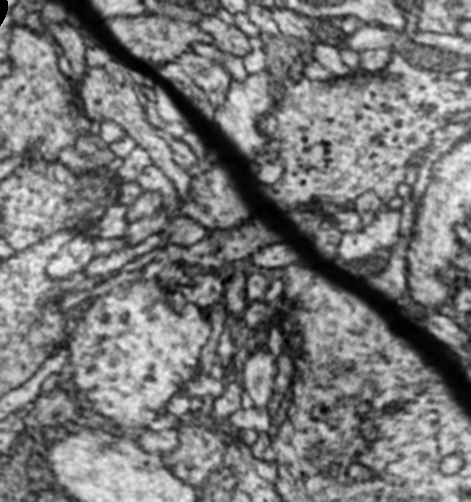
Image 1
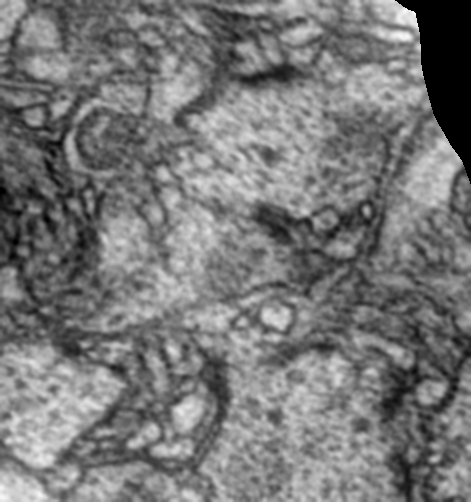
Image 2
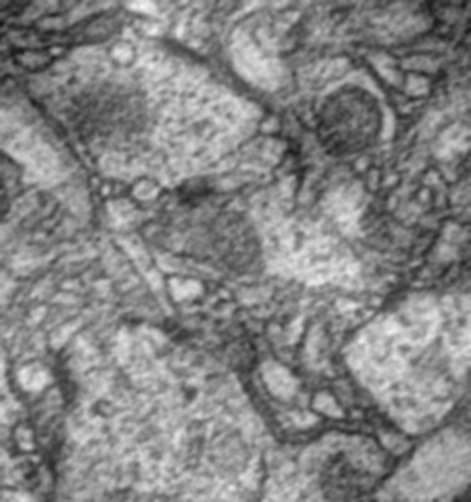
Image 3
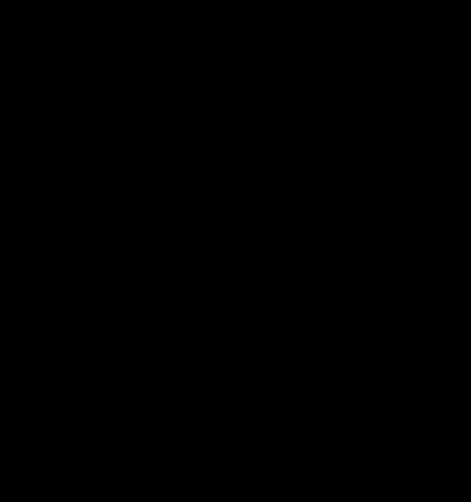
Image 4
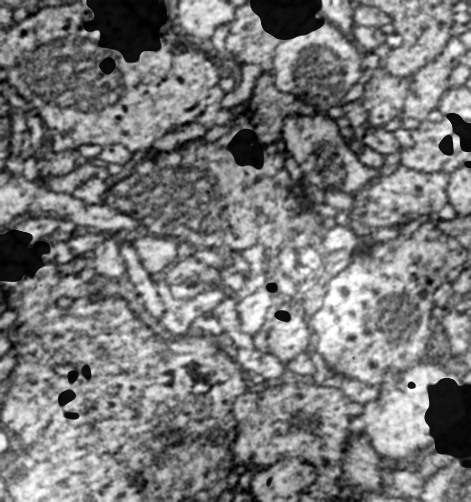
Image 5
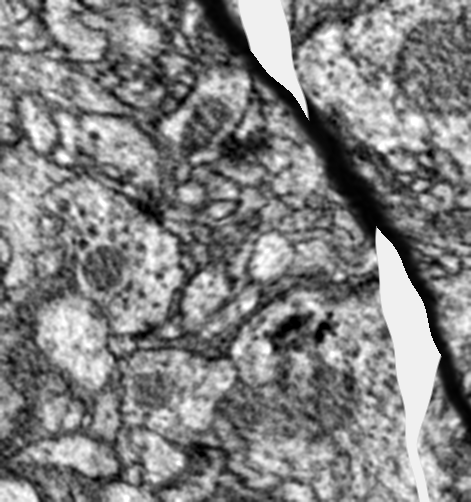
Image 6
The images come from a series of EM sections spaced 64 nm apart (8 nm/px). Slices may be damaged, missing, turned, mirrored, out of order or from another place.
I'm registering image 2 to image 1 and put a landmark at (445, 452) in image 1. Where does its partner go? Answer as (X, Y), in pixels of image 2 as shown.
(350, 501)

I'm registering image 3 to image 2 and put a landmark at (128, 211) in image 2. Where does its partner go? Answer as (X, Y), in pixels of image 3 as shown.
(332, 194)

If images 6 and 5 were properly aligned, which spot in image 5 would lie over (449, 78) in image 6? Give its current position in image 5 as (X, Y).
(74, 85)

